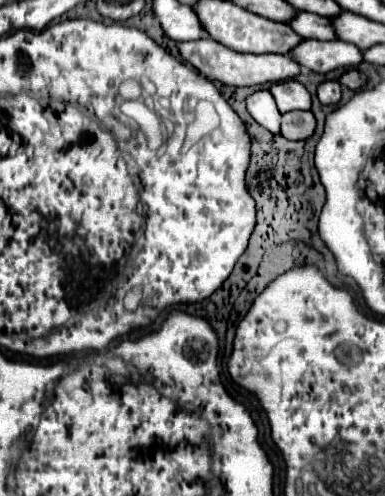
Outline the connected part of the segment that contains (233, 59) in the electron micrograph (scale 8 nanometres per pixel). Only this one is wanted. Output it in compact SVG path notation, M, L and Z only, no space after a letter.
M209 36L191 40L191 42L179 42L177 48L179 48L179 54L189 64L193 64L203 76L207 76L209 80L217 80L221 84L229 84L229 86L273 84L273 82L295 78L301 70L301 66L285 54L241 54L231 48L225 48L223 44L211 40Z

